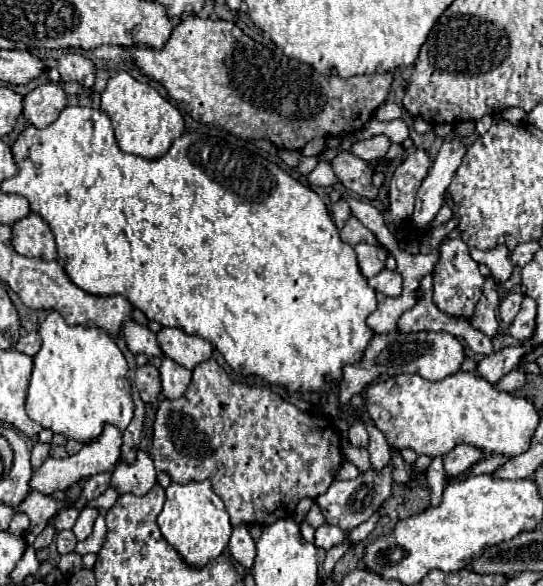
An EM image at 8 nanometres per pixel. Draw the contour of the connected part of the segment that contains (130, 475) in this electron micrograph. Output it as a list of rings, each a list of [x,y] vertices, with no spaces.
[[[138,451],[138,457],[132,465],[118,461],[110,477],[110,487],[122,489],[122,495],[132,493],[140,497],[140,495],[146,495],[154,487],[156,481],[158,481],[158,475],[150,455],[144,451]]]

